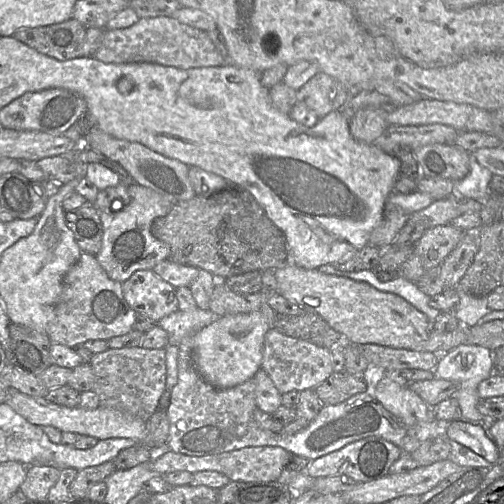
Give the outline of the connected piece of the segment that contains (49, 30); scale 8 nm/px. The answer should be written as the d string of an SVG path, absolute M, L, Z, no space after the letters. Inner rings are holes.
M70 18L56 24L21 28L13 37L46 56L65 61L84 56L86 29Z

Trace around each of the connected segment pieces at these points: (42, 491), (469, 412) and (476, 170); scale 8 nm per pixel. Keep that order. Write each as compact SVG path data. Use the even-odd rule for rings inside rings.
M28 466L25 480L20 486L19 492L25 499L46 499L59 475L60 470L52 466Z
M461 344L439 357L434 378L455 381L459 383L459 389L452 395L457 399L461 408L461 418L467 422L485 423L488 421L477 409L480 401L478 394L479 384L494 373L493 352L485 347Z
M474 156L469 157L469 173L461 180L453 181L452 194L456 200L474 199L482 205L488 200L488 184L493 173L481 166Z

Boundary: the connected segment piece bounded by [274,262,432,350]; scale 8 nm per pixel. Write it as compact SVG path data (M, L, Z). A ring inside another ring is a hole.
M293 262L274 270L278 292L304 310L319 314L346 342L377 344L396 349L422 350L432 324L428 317L402 297L379 291L366 282L306 269Z

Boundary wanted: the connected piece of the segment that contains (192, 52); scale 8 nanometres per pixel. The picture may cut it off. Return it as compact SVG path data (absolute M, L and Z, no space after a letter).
M172 16L140 18L135 24L127 28L105 29L103 42L92 57L104 63L148 62L181 69L222 66L228 60L227 57L220 54L207 32L183 24Z

